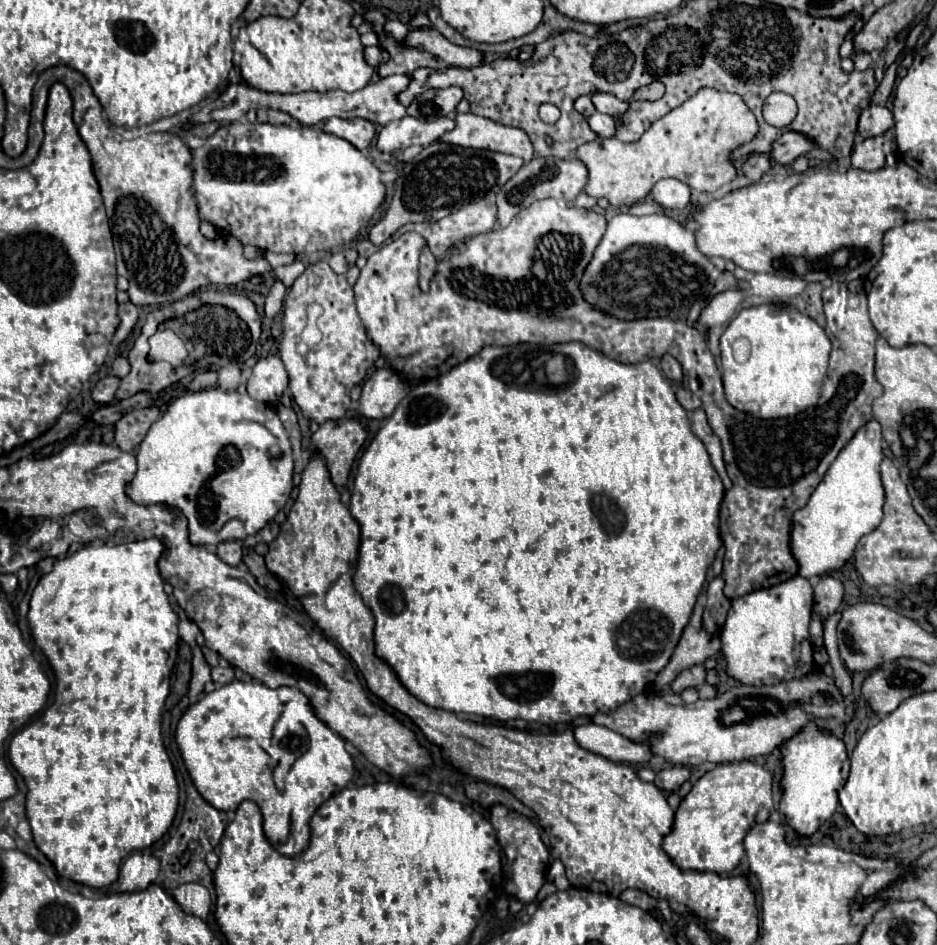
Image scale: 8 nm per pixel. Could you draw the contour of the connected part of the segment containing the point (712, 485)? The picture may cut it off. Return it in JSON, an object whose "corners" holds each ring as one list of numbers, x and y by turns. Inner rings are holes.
{"corners":[[568,342,568,344,552,344,552,346,538,346,538,344,516,344,516,346,488,346,476,356,468,358,466,362,458,364,450,372,426,380,420,384,414,384,396,406,394,414,388,418,388,422,380,428,380,432,372,438,368,448,364,450,362,458,358,460,356,478,354,478,354,490,350,498,350,514,360,524,360,552,358,552,358,568,354,574,354,586,360,592,364,604,372,610,376,618,374,628,374,654,382,658,398,676,398,680,416,696,420,702,456,712,456,714,480,714,488,718,496,718,500,722,522,718,526,722,538,722,538,724,568,724,578,716,594,716,598,712,614,712,620,704,632,700,632,696,638,696,650,688,656,674,666,666,670,660,682,630,686,628,692,608,696,604,696,598,704,586,706,572,710,564,716,558,718,548,722,546,718,536,718,510,724,496,724,486,716,470,712,468,708,460,708,452,704,444,696,438,696,434,690,428,690,420,686,416,686,410,678,404,668,380,662,376,662,372,652,362,638,362,638,364,622,364,612,358,606,358,594,348,588,348,580,342],[564,528,592,528,592,532,564,532]]}

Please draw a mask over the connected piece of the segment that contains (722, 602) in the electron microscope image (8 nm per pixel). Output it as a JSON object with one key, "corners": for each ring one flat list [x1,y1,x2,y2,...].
{"corners":[[714,578,708,588,706,588,706,594,708,594,708,602,706,602,706,608,704,608,704,618,702,618,702,624,704,624,704,630,712,636,716,636,726,620,726,614,730,610,730,600,724,596,722,592,724,588,724,580,722,578]]}

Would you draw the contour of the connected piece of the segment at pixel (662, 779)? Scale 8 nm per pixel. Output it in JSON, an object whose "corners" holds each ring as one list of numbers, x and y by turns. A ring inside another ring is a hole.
{"corners":[[672,766,672,768,664,768,664,770,656,772,654,784,660,790,676,792,688,778,690,778,690,770,688,768,684,768,684,766]]}

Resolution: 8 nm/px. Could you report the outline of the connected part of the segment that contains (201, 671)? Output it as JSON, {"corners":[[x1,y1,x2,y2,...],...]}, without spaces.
{"corners":[[199,646,192,650,190,692,188,696,198,696,204,690,204,684,210,680,210,666,206,664]]}

